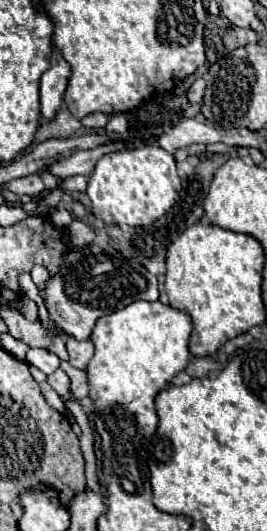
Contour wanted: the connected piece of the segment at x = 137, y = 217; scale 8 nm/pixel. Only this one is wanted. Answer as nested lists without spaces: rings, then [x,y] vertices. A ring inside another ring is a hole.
[[[146,145],[140,149],[124,149],[104,155],[88,179],[86,193],[106,225],[144,227],[160,219],[176,203],[180,187],[181,180],[176,173],[172,153],[158,145]]]

